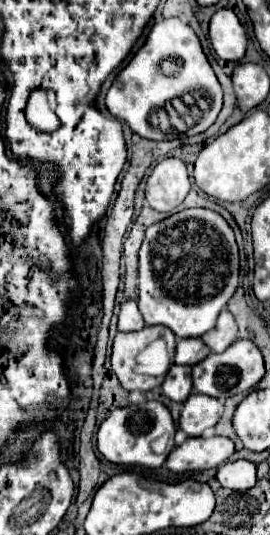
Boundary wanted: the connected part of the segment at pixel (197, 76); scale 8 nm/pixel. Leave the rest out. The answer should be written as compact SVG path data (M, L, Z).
M167 18L167 20L153 24L145 44L139 48L139 52L131 58L131 62L113 80L105 96L105 104L107 104L107 110L117 120L127 122L129 128L141 138L165 140L167 134L163 134L159 128L151 124L151 114L157 112L161 104L173 98L179 98L185 92L193 92L193 90L205 90L211 98L210 108L195 125L196 135L205 132L215 122L223 106L223 90L193 28L181 22L179 18Z

